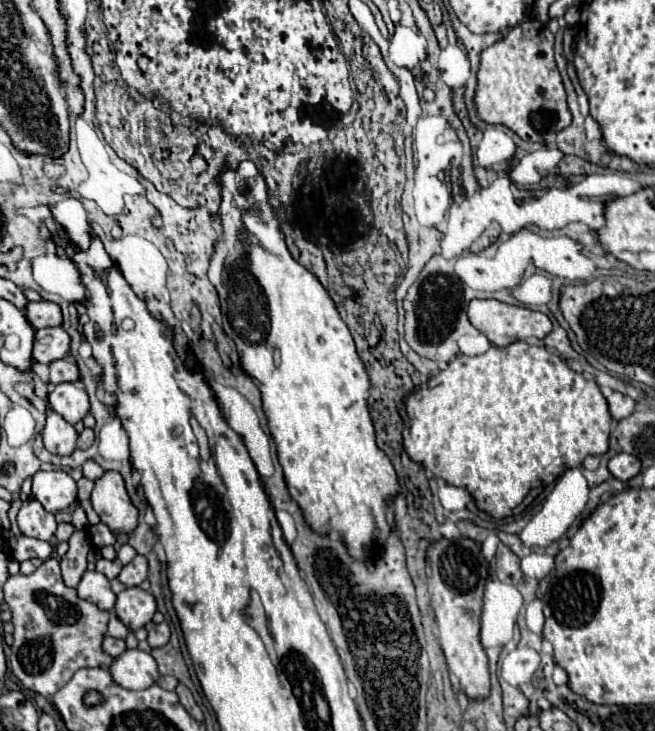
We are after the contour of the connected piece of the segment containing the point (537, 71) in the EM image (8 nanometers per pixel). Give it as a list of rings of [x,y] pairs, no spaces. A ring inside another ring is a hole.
[[[540,20],[514,26],[506,38],[480,54],[474,106],[486,124],[502,124],[528,142],[546,142],[570,122],[566,92],[554,62],[554,34]]]

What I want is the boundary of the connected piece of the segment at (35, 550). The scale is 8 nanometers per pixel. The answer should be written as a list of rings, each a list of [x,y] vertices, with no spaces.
[[[18,536],[16,540],[8,542],[8,550],[10,556],[18,562],[22,560],[30,560],[30,558],[50,558],[52,554],[52,546],[44,540],[36,540],[36,538],[28,538],[28,536]]]

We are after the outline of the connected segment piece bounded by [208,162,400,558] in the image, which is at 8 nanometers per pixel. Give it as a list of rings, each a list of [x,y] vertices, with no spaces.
[[[242,162],[236,172],[226,170],[220,180],[220,220],[224,226],[224,240],[216,242],[208,276],[220,296],[224,316],[222,328],[234,338],[240,350],[242,368],[262,392],[264,414],[278,448],[278,460],[284,470],[288,492],[302,508],[306,524],[316,530],[316,534],[330,534],[334,528],[342,534],[342,542],[348,542],[348,550],[360,558],[360,550],[378,542],[376,538],[380,538],[380,534],[388,538],[388,530],[392,530],[386,520],[388,504],[400,494],[396,470],[374,440],[374,426],[366,408],[370,388],[368,374],[356,354],[350,330],[340,318],[332,298],[316,276],[292,260],[268,202],[266,182],[256,164]]]

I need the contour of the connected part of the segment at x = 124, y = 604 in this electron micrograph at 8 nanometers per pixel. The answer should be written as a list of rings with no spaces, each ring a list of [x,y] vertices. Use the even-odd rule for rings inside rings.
[[[126,588],[116,596],[114,614],[120,618],[120,622],[136,632],[138,628],[146,626],[156,612],[156,600],[152,594],[144,592],[142,588]]]

